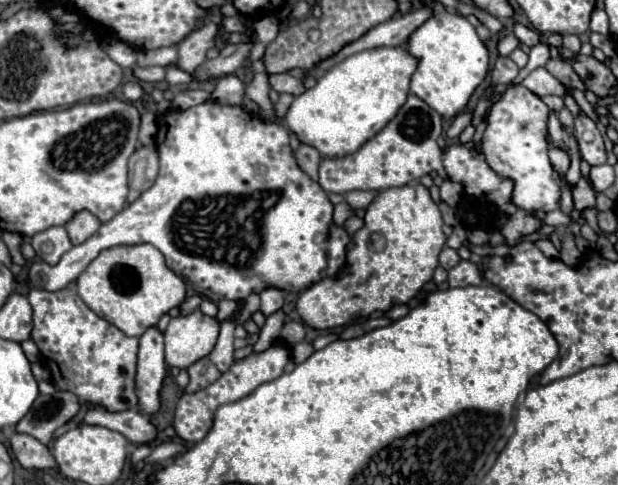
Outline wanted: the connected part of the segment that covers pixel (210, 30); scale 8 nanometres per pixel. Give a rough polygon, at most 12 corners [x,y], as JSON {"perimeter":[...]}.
{"perimeter":[[207,23],[179,45],[177,67],[195,73],[215,45],[217,25]]}

